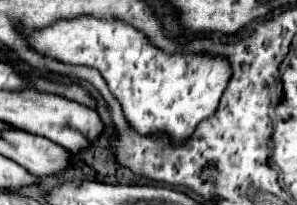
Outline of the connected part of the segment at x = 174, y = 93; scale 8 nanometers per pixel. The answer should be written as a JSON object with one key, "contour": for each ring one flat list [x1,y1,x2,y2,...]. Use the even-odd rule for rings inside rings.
{"contour":[[82,16,76,20,60,20,48,28,42,28,40,32,34,32,30,36,30,44,40,54,52,56,66,64,84,64,96,68,108,86,112,88,112,94,120,100,124,108,126,120,140,132,140,134,154,134,158,130,168,132,174,144,184,142,196,126,212,116,218,108,220,96,228,84,230,78,230,64,220,56,204,56,204,54,164,54,156,46,152,46,142,32,132,28,126,22,118,20,100,20,92,16]]}

